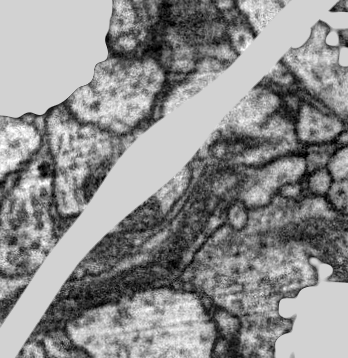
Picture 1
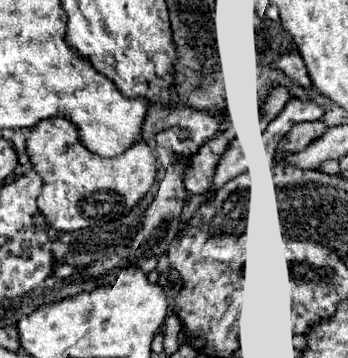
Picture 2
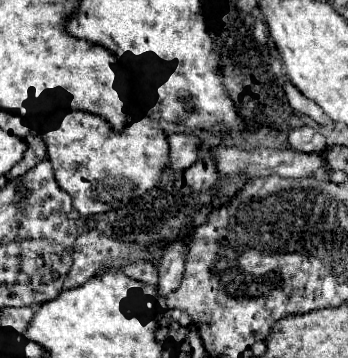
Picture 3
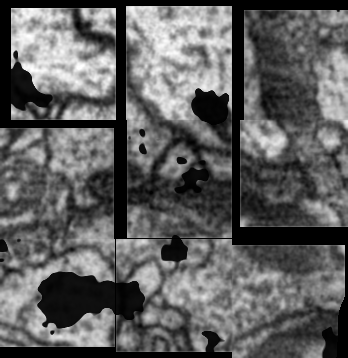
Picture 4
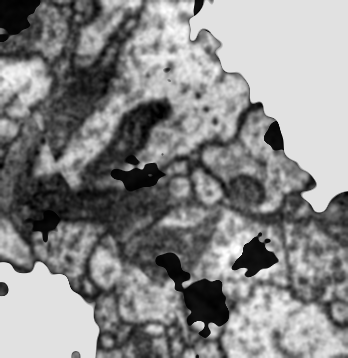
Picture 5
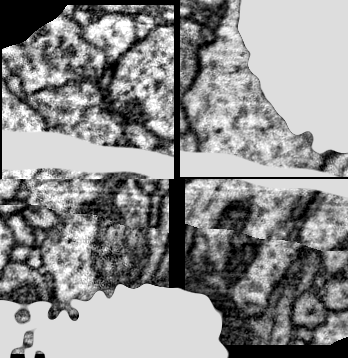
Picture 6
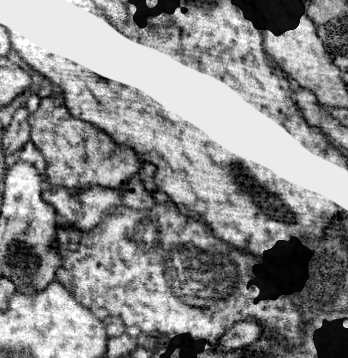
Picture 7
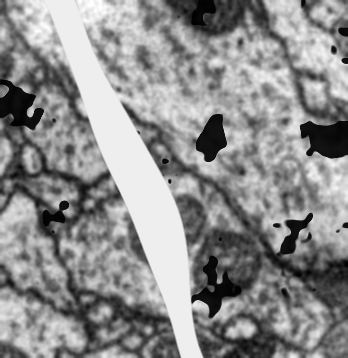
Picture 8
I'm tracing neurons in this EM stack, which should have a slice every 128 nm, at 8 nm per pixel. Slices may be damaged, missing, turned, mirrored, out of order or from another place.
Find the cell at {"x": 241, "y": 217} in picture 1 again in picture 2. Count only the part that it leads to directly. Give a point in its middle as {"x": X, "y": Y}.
{"x": 198, "y": 180}

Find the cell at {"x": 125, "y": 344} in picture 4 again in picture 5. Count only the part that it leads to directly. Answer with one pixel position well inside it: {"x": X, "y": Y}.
{"x": 208, "y": 352}

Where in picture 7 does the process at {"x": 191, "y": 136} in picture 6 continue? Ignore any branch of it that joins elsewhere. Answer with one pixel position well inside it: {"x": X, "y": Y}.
{"x": 147, "y": 174}

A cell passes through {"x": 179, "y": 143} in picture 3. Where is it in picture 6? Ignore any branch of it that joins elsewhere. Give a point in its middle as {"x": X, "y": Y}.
{"x": 144, "y": 140}

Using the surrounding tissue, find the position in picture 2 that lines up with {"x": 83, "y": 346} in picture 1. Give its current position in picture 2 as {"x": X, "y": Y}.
{"x": 45, "y": 346}

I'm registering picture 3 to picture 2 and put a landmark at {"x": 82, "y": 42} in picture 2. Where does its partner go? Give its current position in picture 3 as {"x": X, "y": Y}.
{"x": 105, "y": 32}

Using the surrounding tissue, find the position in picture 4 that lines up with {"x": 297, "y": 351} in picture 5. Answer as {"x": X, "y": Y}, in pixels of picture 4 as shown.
{"x": 31, "y": 311}

